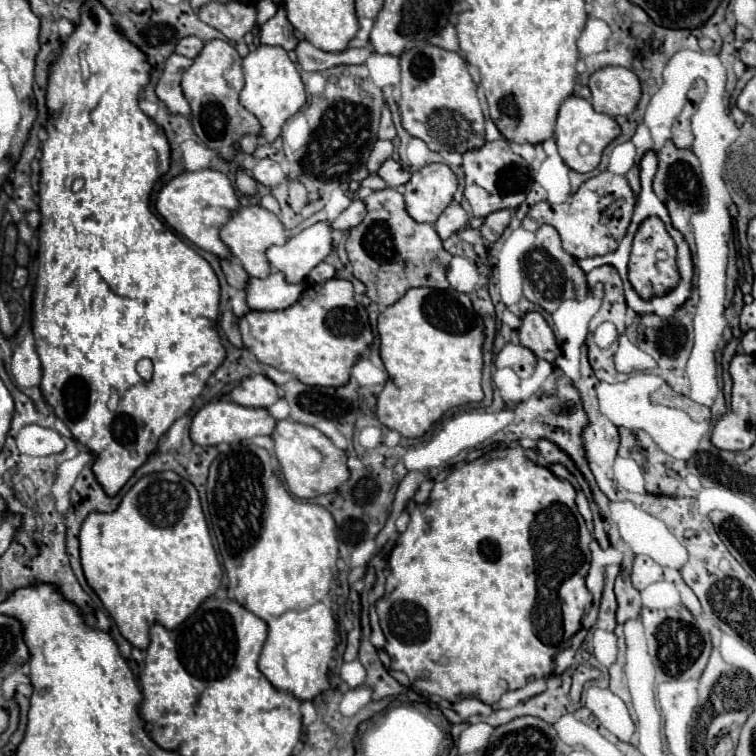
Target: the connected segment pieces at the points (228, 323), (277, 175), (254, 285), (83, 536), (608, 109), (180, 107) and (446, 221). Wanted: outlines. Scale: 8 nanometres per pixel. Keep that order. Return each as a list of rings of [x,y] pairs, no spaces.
[[[223,312],[221,316],[221,328],[225,332],[225,336],[229,338],[229,342],[235,346],[235,348],[243,348],[243,342],[241,342],[241,334],[239,334],[239,328],[237,328],[237,316],[233,312]]]
[[[269,158],[259,160],[259,162],[253,166],[251,174],[253,174],[253,178],[255,178],[259,184],[269,186],[269,188],[277,186],[277,184],[279,184],[279,182],[285,178],[285,174],[283,174],[281,166],[279,166],[277,162],[269,160]]]
[[[281,272],[267,278],[249,278],[245,286],[249,310],[285,310],[295,304],[305,290],[305,284],[289,284]]]
[[[171,470],[143,476],[123,496],[115,512],[89,514],[81,526],[79,542],[81,564],[89,586],[95,590],[111,618],[117,622],[123,638],[127,638],[139,650],[145,650],[149,646],[149,628],[153,624],[161,624],[167,630],[175,630],[201,606],[201,602],[215,594],[215,580],[219,588],[223,578],[209,536],[209,528],[201,510],[199,494],[191,482]]]
[[[605,66],[589,76],[591,102],[595,112],[609,116],[627,116],[635,110],[641,98],[639,78],[623,66]]]
[[[171,54],[165,60],[163,72],[161,72],[159,82],[155,86],[155,94],[167,106],[169,114],[187,116],[191,112],[191,106],[181,90],[181,74],[189,66],[191,66],[191,58],[185,58],[181,54]]]
[[[451,204],[443,210],[443,214],[437,218],[435,230],[441,240],[447,240],[451,234],[459,232],[461,228],[467,226],[467,214],[459,204]]]

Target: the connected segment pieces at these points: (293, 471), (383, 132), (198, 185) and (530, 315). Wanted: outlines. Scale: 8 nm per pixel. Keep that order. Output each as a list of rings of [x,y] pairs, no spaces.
[[[279,420],[273,430],[273,442],[275,442],[275,456],[285,476],[287,488],[293,496],[301,500],[311,500],[321,494],[331,494],[349,478],[345,452],[333,446],[333,442],[313,426],[291,420]]]
[[[385,106],[385,108],[383,108],[383,118],[380,120],[378,129],[378,138],[393,140],[395,136],[397,136],[397,132],[395,132],[395,126],[393,126],[393,120],[391,120],[391,112],[389,112],[389,108]]]
[[[205,168],[199,172],[181,172],[179,176],[171,178],[161,186],[155,208],[178,235],[185,236],[195,246],[219,258],[229,256],[227,246],[219,238],[219,228],[231,218],[233,212],[239,210],[239,200],[231,180],[223,172],[213,168]]]
[[[527,312],[521,316],[521,326],[517,330],[517,338],[523,346],[533,350],[537,358],[555,362],[559,354],[557,340],[553,336],[553,330],[545,322],[545,318],[539,312]]]

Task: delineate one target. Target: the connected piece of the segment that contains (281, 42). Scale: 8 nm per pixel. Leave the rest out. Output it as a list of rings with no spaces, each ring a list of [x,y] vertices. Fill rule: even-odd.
[[[279,8],[279,12],[261,26],[259,40],[261,40],[261,44],[281,46],[285,50],[293,50],[295,48],[297,36],[293,34],[293,26],[289,24],[283,8]]]

